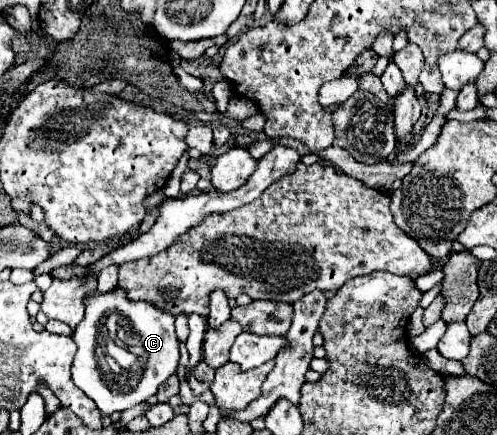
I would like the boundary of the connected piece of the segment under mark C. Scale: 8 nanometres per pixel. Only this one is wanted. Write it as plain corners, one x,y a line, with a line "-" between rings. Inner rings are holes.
108,291
104,295
98,295
98,293
90,293
86,297
86,315
84,319
78,323
72,339
78,347
76,355
74,355
74,361
72,361
72,379
74,379
74,385
84,391
86,397
90,397
96,407
100,409
102,415
112,415
114,411
126,411
150,397
156,395
158,387
172,375
176,373
176,365
178,365
178,359
180,359
180,353
178,353
178,339
176,339
176,333
174,333
174,317
172,315
166,315
164,311
158,311
154,305
150,303
130,303
122,291
-
110,343
116,343
118,347
126,349
128,353
134,355
134,359
114,359
110,353
108,353
108,345
-
136,365
144,365
142,371
136,369

